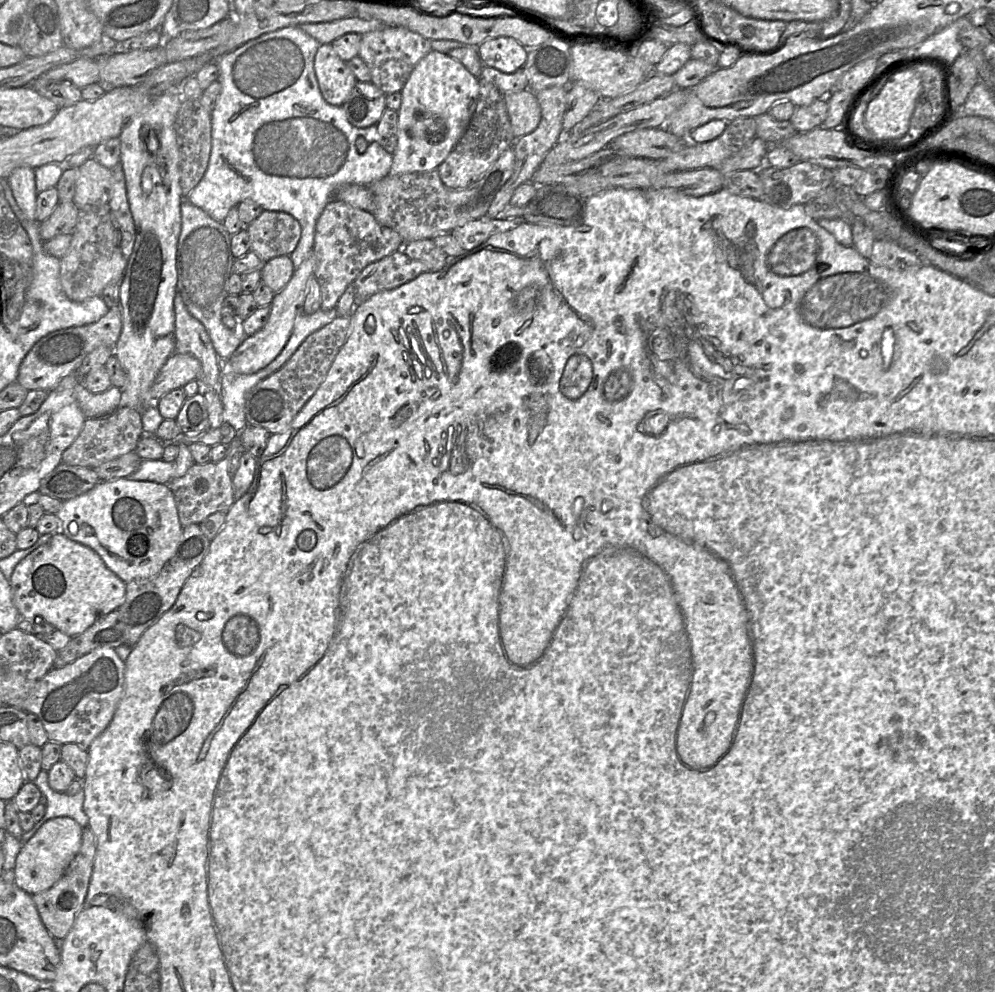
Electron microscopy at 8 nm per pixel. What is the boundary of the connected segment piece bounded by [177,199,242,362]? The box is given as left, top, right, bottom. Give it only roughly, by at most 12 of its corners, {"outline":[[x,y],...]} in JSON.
{"outline":[[184,199],[177,292],[224,362],[242,340],[221,320],[233,273],[223,222]]}

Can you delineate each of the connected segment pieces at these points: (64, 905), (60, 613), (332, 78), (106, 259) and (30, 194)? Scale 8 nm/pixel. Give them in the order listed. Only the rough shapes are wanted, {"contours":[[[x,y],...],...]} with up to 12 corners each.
{"contours":[[[84,828],[61,879],[32,896],[53,939],[64,940],[87,895],[96,840]],[[61,532],[15,567],[21,619],[71,638],[126,583]],[[331,44],[314,70],[325,101],[342,106],[357,79]],[[109,203],[81,212],[61,258],[76,302],[123,278],[128,258]],[[18,167],[7,182],[19,207],[36,220],[34,169]]]}

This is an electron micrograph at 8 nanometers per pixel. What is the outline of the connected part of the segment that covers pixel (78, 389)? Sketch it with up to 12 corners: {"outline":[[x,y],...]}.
{"outline":[[80,379],[73,393],[86,418],[106,416],[122,405],[115,386],[92,393]]}

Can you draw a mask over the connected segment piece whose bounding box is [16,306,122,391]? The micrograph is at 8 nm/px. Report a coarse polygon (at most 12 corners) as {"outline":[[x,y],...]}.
{"outline":[[121,307],[36,342],[17,376],[51,391],[100,346],[114,347]]}

